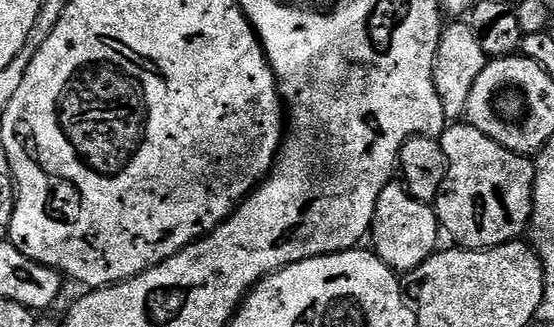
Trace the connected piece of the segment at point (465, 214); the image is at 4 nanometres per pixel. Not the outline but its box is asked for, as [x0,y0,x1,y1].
[436,123,535,249]

